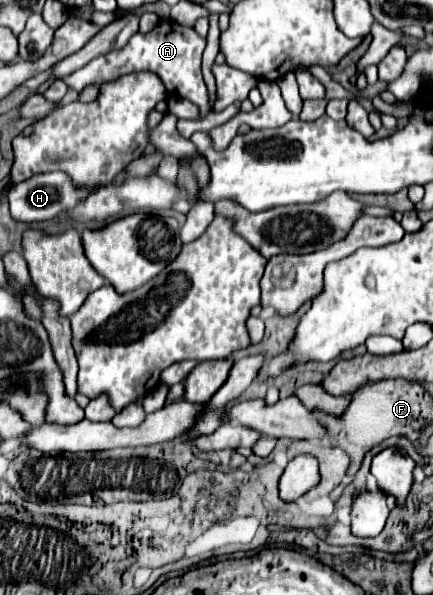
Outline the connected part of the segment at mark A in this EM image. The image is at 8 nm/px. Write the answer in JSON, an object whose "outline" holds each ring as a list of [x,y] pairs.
{"outline":[[[160,20],[160,24],[152,32],[148,32],[146,36],[134,34],[130,38],[130,42],[126,44],[126,48],[94,58],[90,64],[74,72],[74,76],[68,76],[64,82],[68,86],[72,86],[76,92],[80,92],[86,84],[112,82],[124,74],[130,74],[130,72],[150,70],[162,78],[170,96],[180,96],[180,98],[190,100],[192,104],[196,104],[200,108],[202,118],[206,118],[210,114],[208,88],[206,88],[202,72],[200,72],[200,60],[202,60],[204,48],[206,48],[206,40],[200,38],[194,32],[194,28],[186,28],[186,26],[182,28],[174,20],[168,20],[168,22]]]}

